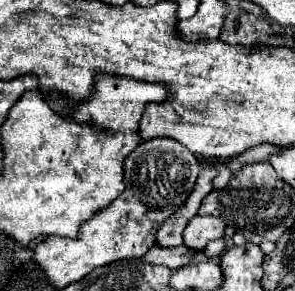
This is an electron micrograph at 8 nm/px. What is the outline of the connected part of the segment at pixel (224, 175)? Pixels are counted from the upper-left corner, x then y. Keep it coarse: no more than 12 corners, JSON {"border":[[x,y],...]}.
{"border":[[227,159],[217,161],[217,177],[213,189],[221,189],[229,183],[231,171],[225,167]]}

